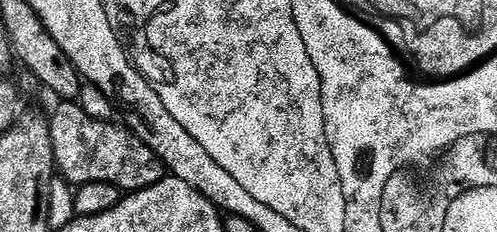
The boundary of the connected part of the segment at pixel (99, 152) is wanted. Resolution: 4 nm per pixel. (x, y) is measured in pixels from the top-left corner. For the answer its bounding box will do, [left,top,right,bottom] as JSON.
[52,108,166,193]

